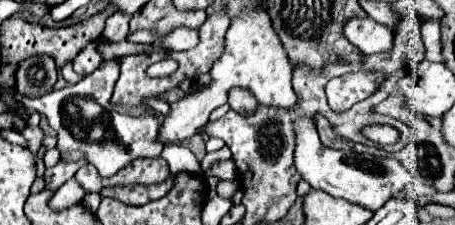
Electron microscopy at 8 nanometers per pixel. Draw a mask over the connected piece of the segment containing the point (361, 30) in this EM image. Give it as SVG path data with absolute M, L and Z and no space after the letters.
M354 16L344 26L344 36L364 54L388 52L392 48L392 30L372 18Z

